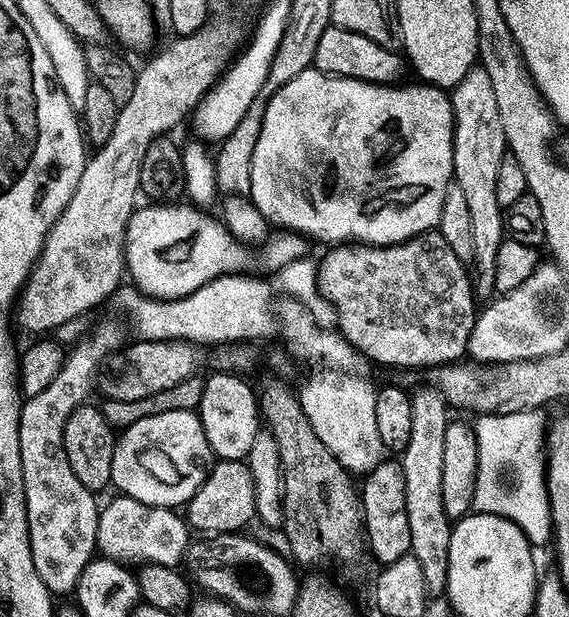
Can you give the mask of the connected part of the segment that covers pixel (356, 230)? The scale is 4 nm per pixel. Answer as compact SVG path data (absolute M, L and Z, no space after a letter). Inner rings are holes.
M312 68L293 76L293 80L285 84L285 88L281 88L267 98L261 136L257 136L257 148L253 148L253 180L249 198L255 203L259 213L269 220L272 227L301 234L311 240L316 238L319 242L329 242L327 244L363 243L367 246L397 245L399 242L408 241L411 237L438 227L447 187L452 185L455 176L454 113L451 111L451 100L446 89L426 84L407 85L379 86L376 82L342 78Z

